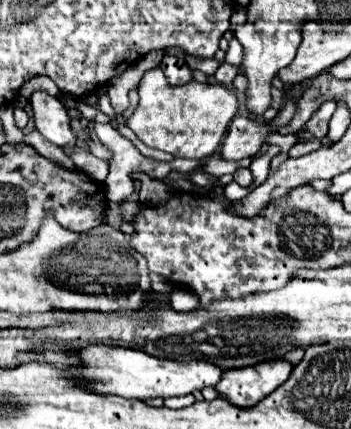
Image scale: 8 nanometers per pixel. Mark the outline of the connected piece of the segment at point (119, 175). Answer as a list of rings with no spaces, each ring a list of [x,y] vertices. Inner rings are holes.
[[[92,121],[92,129],[94,129],[96,137],[114,153],[114,157],[110,159],[108,179],[104,181],[108,201],[122,203],[132,195],[134,183],[130,179],[130,173],[134,173],[134,171],[142,171],[142,173],[150,175],[152,179],[164,179],[172,171],[172,163],[154,161],[154,159],[144,157],[132,145],[132,141],[122,137],[116,129],[112,129],[110,123]]]

